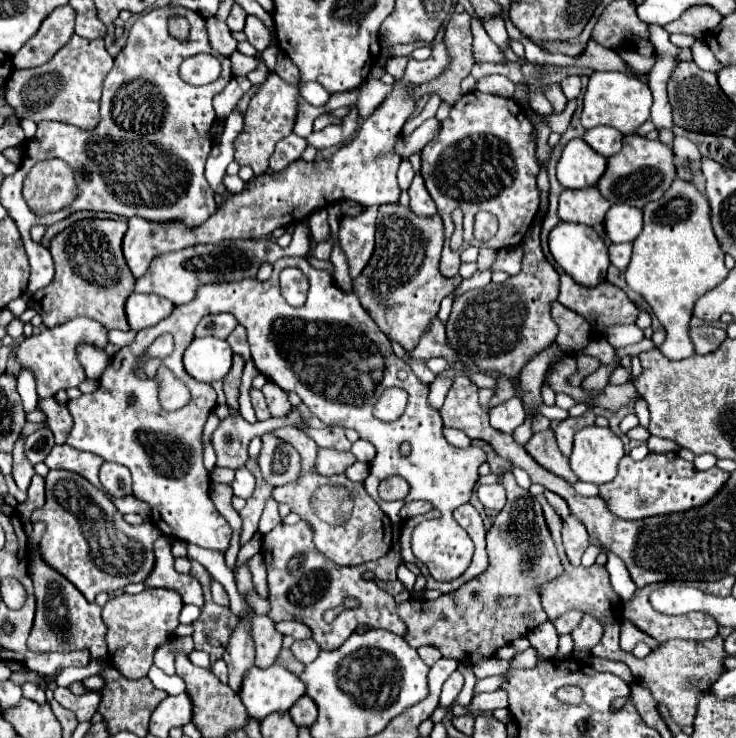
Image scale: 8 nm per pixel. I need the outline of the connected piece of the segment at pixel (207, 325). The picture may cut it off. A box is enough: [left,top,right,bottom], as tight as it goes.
[196,314,236,338]

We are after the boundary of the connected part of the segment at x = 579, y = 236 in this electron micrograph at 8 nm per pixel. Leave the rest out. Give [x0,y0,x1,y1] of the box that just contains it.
[548,222,610,286]

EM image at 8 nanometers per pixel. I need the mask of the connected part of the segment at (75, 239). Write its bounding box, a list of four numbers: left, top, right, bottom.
[30,218,136,330]

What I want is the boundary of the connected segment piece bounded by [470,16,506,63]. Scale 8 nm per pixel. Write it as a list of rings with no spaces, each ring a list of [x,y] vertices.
[[[472,16],[470,18],[472,22],[472,34],[474,34],[474,59],[478,62],[487,62],[487,60],[492,60],[492,62],[502,62],[506,60],[504,54],[500,52],[500,48],[490,40],[488,32],[484,30],[484,26],[480,24],[480,18]]]

